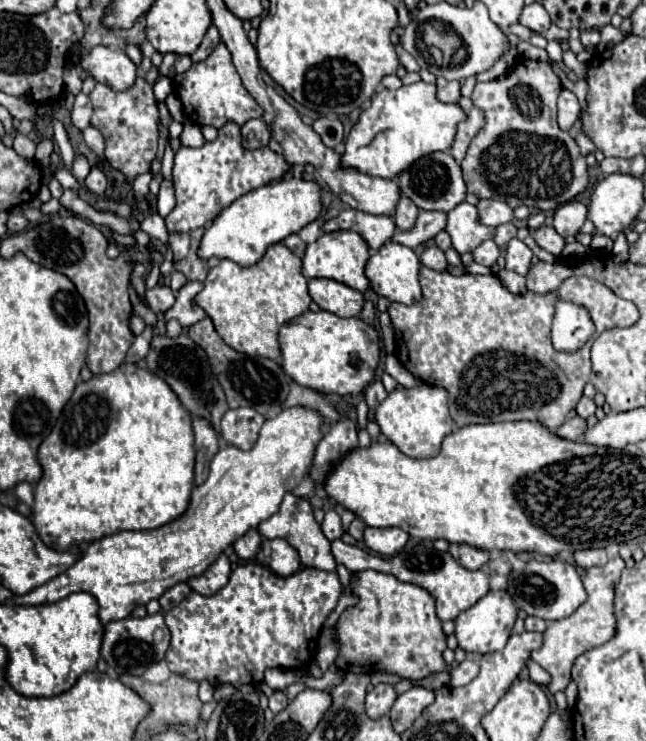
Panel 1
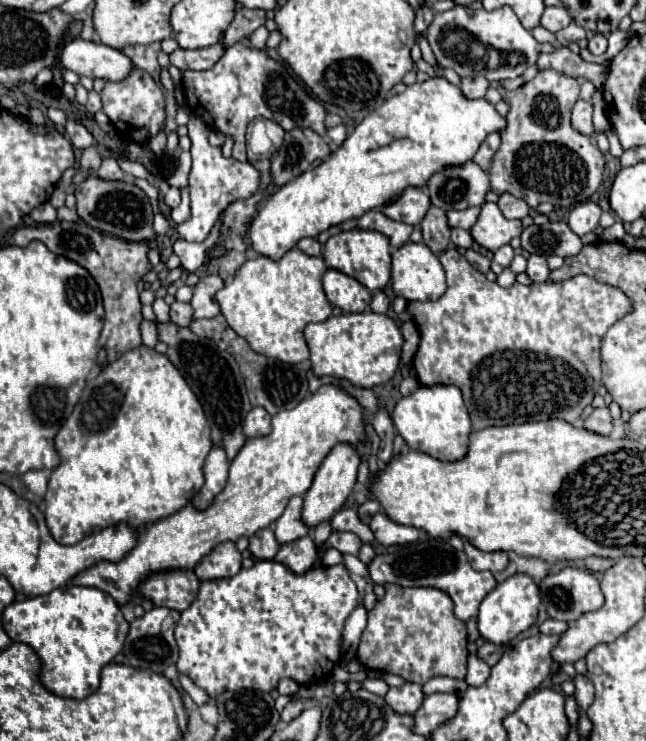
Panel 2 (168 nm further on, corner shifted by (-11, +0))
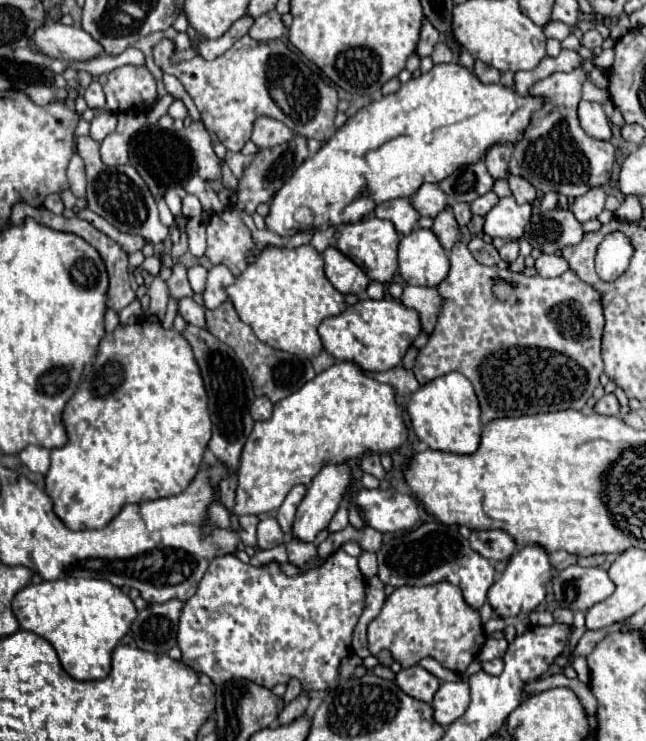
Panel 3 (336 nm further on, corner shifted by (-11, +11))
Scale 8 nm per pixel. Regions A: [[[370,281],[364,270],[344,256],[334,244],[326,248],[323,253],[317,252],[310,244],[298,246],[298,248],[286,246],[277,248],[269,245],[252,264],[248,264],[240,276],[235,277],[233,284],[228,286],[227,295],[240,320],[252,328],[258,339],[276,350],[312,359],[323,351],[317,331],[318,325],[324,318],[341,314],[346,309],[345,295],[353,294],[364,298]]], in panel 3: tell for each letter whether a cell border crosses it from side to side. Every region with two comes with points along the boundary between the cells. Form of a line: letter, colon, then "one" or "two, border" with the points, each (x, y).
A: two, border (321, 253), (325, 277), (340, 292), (345, 294)

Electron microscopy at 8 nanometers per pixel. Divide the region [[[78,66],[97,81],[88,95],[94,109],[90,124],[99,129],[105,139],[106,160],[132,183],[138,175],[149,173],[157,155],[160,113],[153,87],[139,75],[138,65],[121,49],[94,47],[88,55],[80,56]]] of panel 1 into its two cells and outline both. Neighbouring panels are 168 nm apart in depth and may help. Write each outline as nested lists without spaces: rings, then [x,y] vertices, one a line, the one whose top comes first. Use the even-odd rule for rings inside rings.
[[[97,46],[88,55],[80,56],[79,68],[85,75],[91,74],[97,83],[103,83],[112,91],[126,91],[138,79],[138,65],[124,50]]]
[[[139,75],[134,85],[126,91],[115,92],[103,83],[96,83],[89,98],[93,107],[90,124],[99,129],[105,139],[105,157],[111,167],[123,173],[132,183],[138,175],[149,173],[157,155],[160,113],[153,87]]]

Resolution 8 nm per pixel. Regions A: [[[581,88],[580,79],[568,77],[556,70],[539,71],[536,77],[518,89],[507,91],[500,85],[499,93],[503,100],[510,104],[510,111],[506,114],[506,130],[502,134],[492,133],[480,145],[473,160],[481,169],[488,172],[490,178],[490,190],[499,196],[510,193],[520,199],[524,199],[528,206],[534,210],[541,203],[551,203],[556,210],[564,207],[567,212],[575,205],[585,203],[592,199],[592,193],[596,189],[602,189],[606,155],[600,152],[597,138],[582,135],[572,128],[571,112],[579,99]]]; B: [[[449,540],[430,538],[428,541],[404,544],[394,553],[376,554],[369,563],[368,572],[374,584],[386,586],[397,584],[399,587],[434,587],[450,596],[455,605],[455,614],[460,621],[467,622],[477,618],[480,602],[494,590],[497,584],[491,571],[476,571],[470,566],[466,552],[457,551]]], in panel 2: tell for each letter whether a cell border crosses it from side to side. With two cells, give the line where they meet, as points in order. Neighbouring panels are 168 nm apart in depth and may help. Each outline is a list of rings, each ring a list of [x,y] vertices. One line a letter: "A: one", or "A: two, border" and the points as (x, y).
A: two, border (501, 134), (500, 144), (491, 160), (488, 171)
B: one

